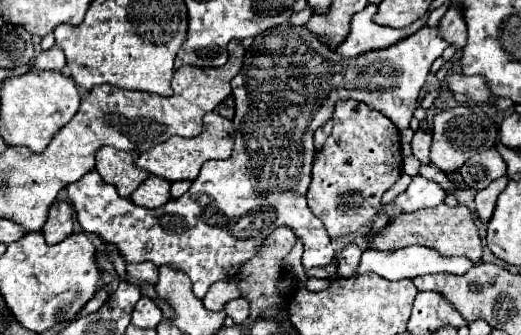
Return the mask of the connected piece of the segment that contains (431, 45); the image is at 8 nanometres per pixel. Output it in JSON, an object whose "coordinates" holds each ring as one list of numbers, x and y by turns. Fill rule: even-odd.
{"coordinates":[[282,23,252,41,250,49,244,53,244,65,240,73,232,79,232,93,236,101,236,115,232,119,236,127,236,145,226,161,206,161,192,187,182,197,170,199,158,209,144,209,134,205,130,199,122,199,114,185,106,183,96,171,90,171,80,181,66,187,78,223,86,233,96,233,104,241,114,243,128,263,152,261,156,265,174,265,178,271,190,277,192,291,198,299,206,295,206,289,210,289,212,283,220,279,232,279,234,273,238,273,238,267,254,257,262,245,262,239,278,225,292,227,296,237,302,239,302,265,306,269,326,267,334,261,336,253,322,221,306,205,312,157,316,153,312,143,314,131,332,119,334,105,340,99,356,99,366,103,368,107,386,115,399,130,406,129,414,117,418,93,426,81,426,75,430,73,430,65,436,61,436,57,442,55,446,47,446,41,438,37,438,27,430,29,430,25,424,25,420,31,392,45,390,49,372,51,356,59,344,59,306,27,292,27,290,23],[284,183,298,185,296,189,282,189]]}

